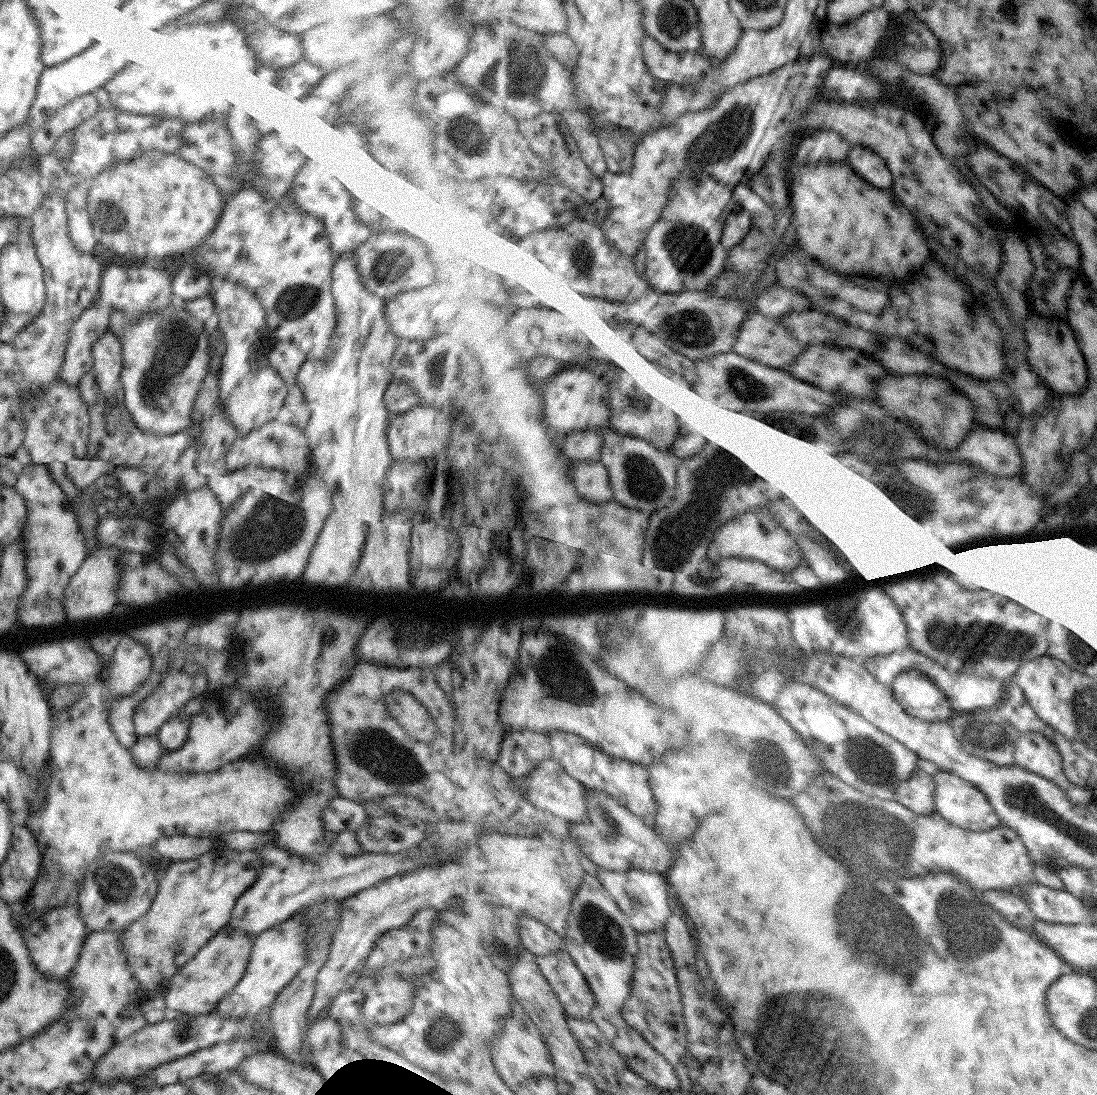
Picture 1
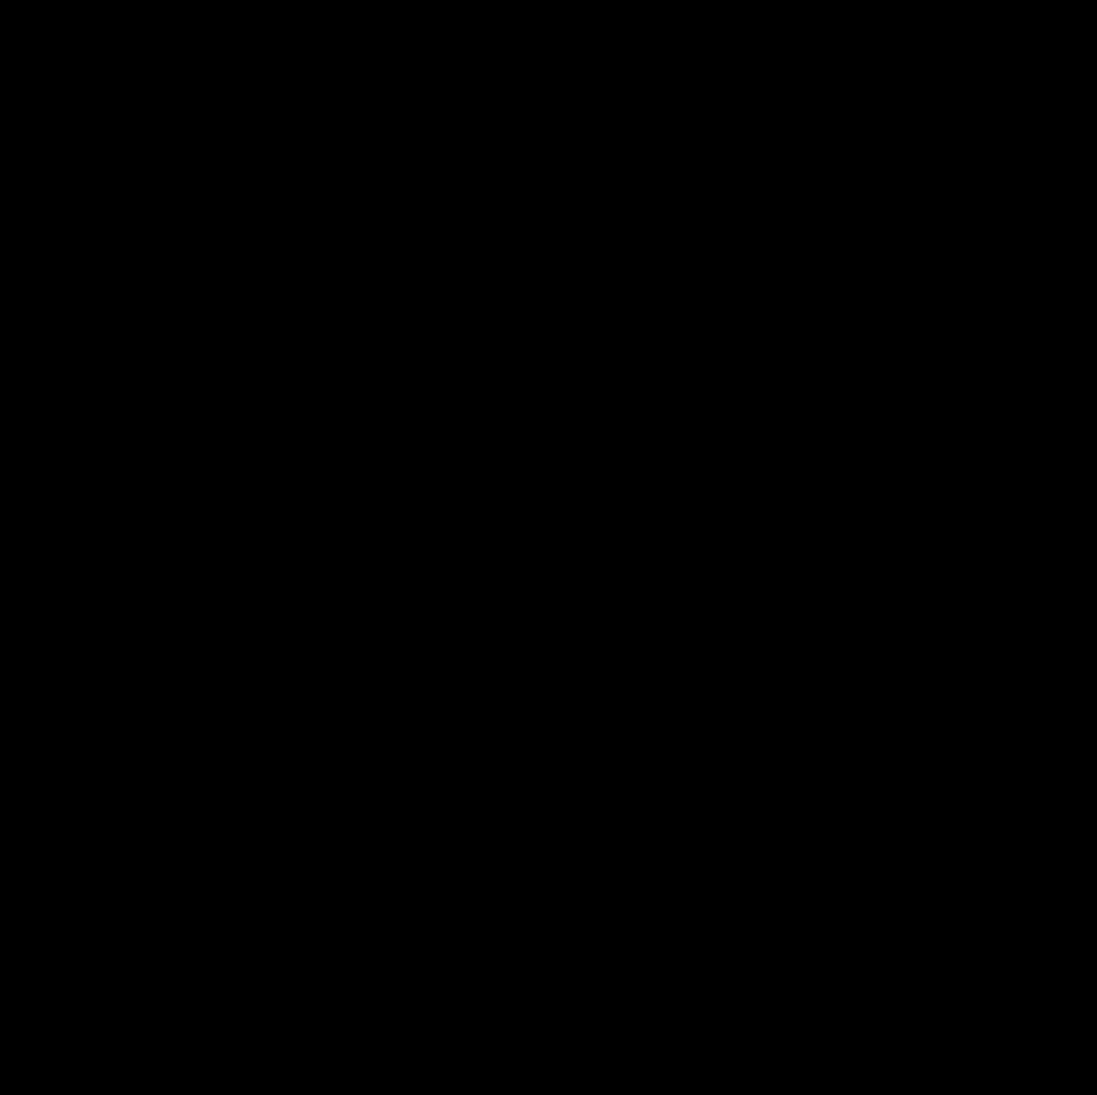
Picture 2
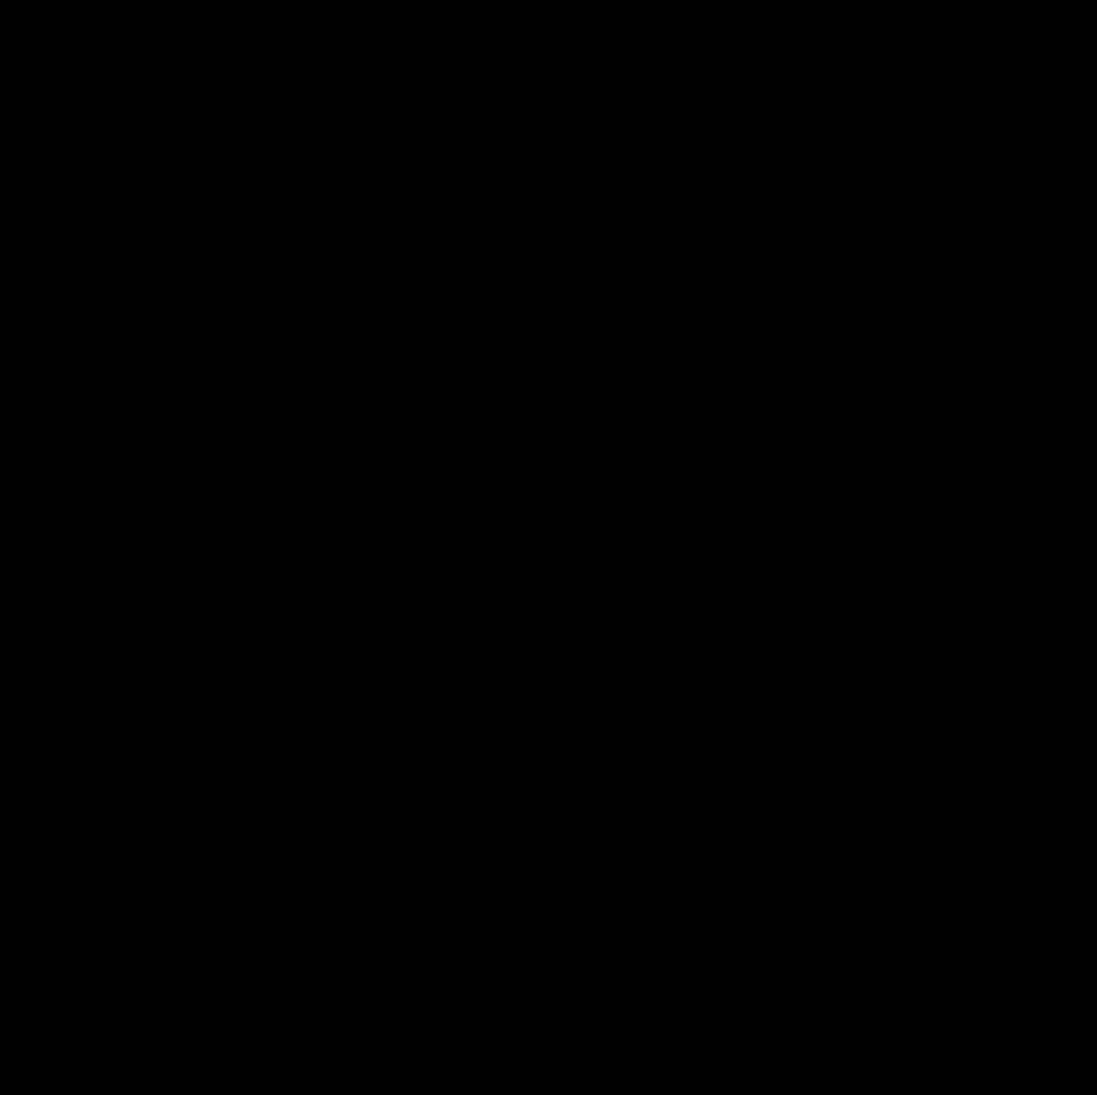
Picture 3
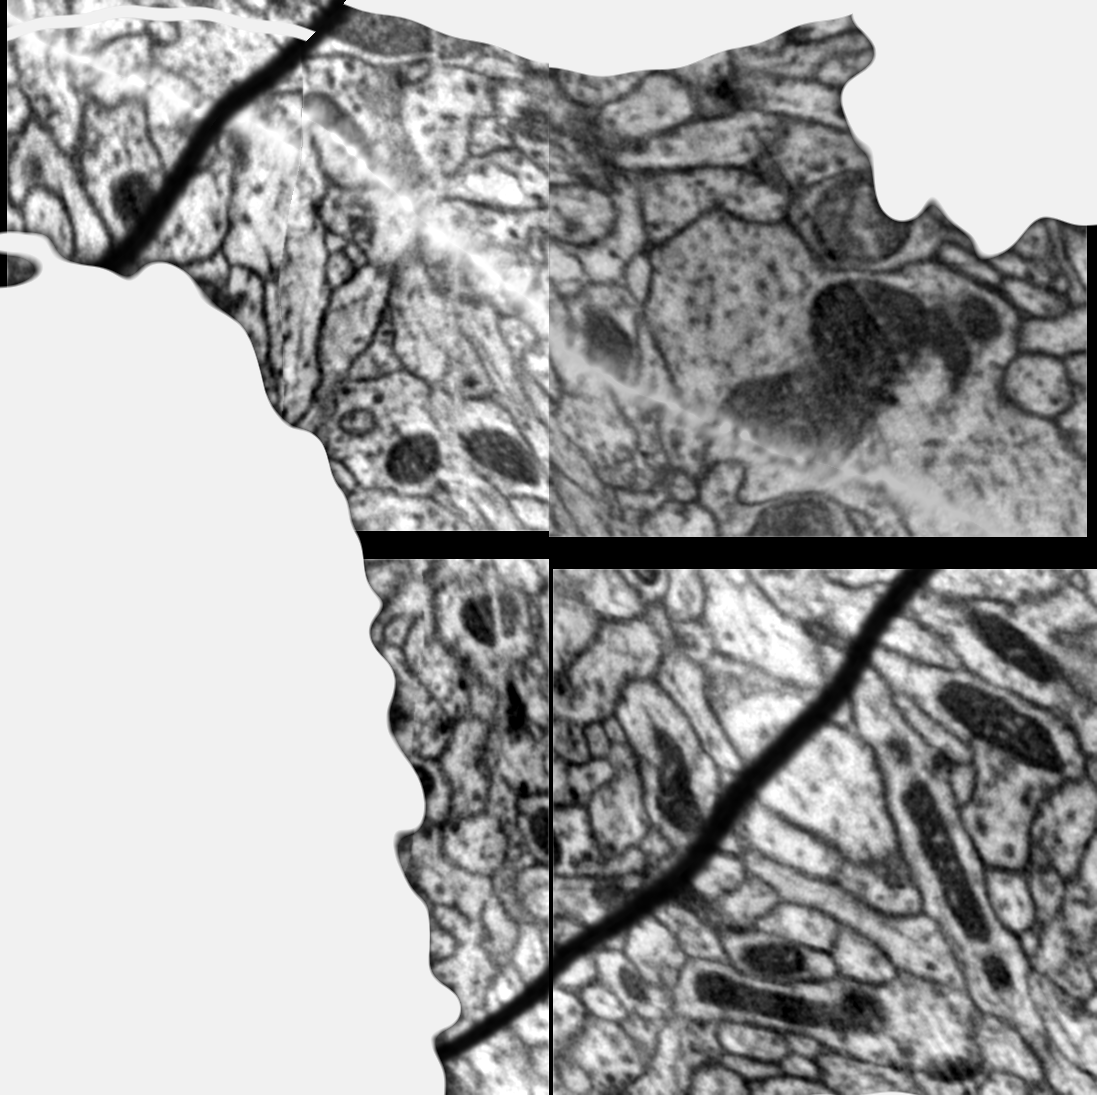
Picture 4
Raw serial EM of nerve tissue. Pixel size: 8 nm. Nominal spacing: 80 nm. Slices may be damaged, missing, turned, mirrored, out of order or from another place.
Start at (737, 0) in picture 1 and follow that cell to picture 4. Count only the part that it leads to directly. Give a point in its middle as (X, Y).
(849, 617)

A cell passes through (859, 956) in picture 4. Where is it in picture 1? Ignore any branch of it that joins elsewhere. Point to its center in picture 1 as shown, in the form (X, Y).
(944, 416)

